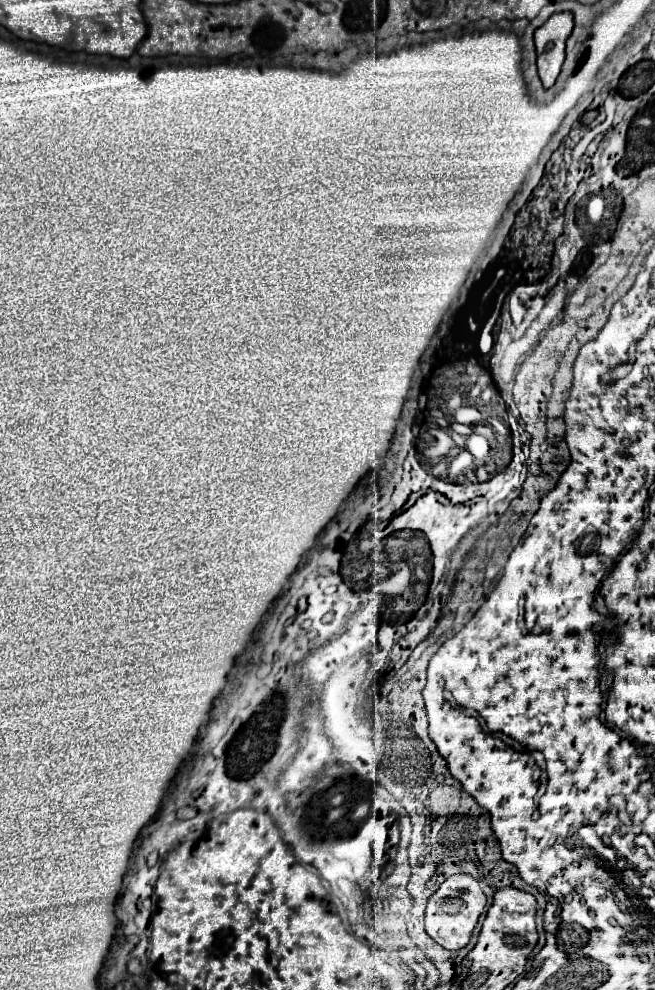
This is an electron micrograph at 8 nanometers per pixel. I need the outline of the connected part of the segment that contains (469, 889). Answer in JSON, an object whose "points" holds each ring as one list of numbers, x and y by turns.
{"points":[[454,875,448,877,440,889,430,897,426,907,426,931,428,935,440,943,442,947,456,951,468,945,472,931,478,923,478,917,482,915,486,905,486,895,480,889,480,883,470,875]]}

